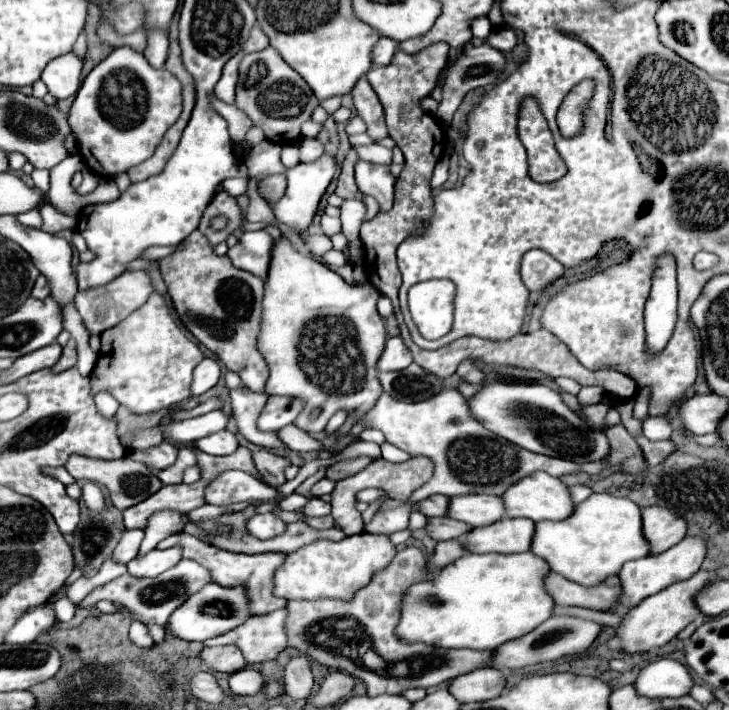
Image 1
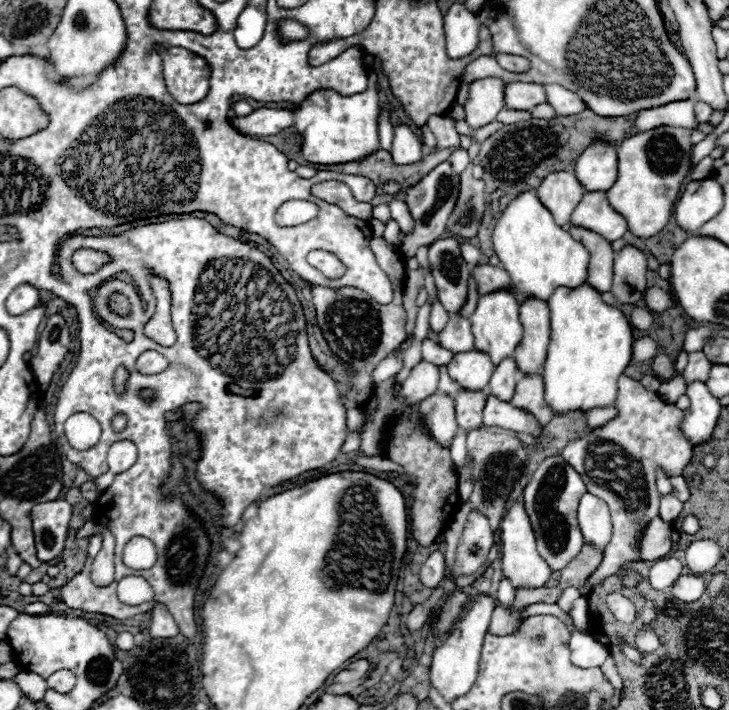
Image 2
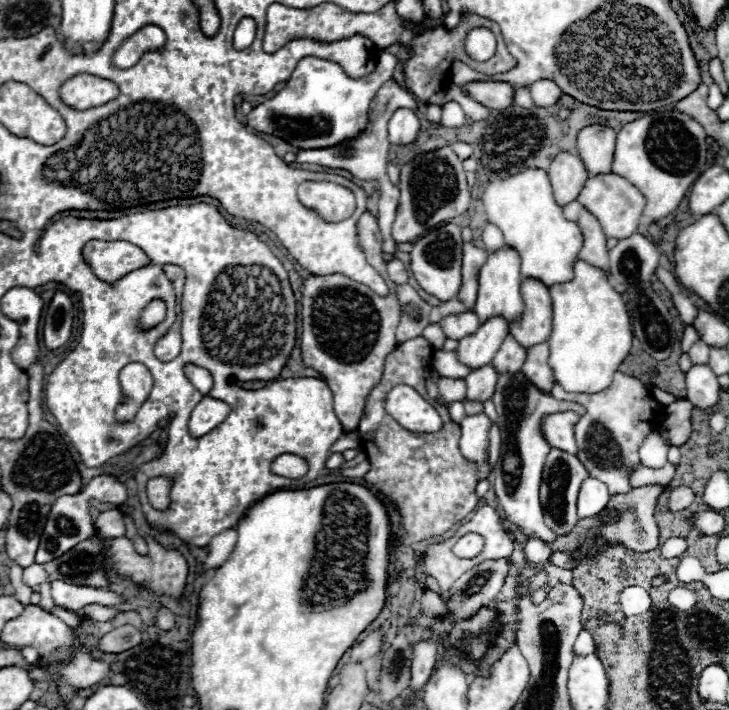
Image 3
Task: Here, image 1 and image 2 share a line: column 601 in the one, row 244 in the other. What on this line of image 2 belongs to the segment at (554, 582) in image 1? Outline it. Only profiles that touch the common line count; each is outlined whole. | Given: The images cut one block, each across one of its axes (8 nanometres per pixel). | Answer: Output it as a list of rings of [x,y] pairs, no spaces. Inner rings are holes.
[[[570,226],[568,232],[582,242],[588,252],[588,282],[598,288],[600,292],[608,292],[612,288],[612,264],[614,264],[614,250],[606,238],[600,234],[580,228],[580,226]]]

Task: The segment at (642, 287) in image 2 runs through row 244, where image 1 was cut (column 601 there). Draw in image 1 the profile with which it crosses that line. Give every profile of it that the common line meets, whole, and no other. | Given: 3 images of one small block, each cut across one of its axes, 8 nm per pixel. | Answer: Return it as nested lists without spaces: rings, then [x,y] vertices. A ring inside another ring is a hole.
[[[550,616],[546,622],[542,622],[530,634],[498,646],[494,650],[492,666],[498,670],[510,670],[510,668],[522,668],[522,666],[530,666],[530,664],[558,660],[564,656],[582,654],[594,644],[600,630],[602,630],[602,626],[592,620],[584,620],[584,618],[576,618],[576,616]]]

